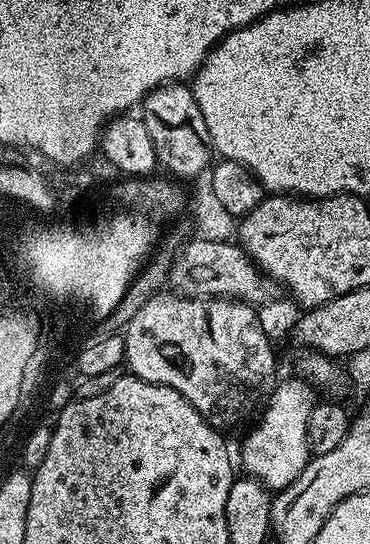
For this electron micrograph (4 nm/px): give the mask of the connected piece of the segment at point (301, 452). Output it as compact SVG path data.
M290 376L287 382L279 381L260 417L253 423L254 431L242 442L242 466L246 469L243 471L258 482L263 482L271 492L292 484L292 480L296 480L296 476L300 476L300 472L304 472L310 463L312 455L308 448L308 416L316 405L314 394L315 387L297 376Z

